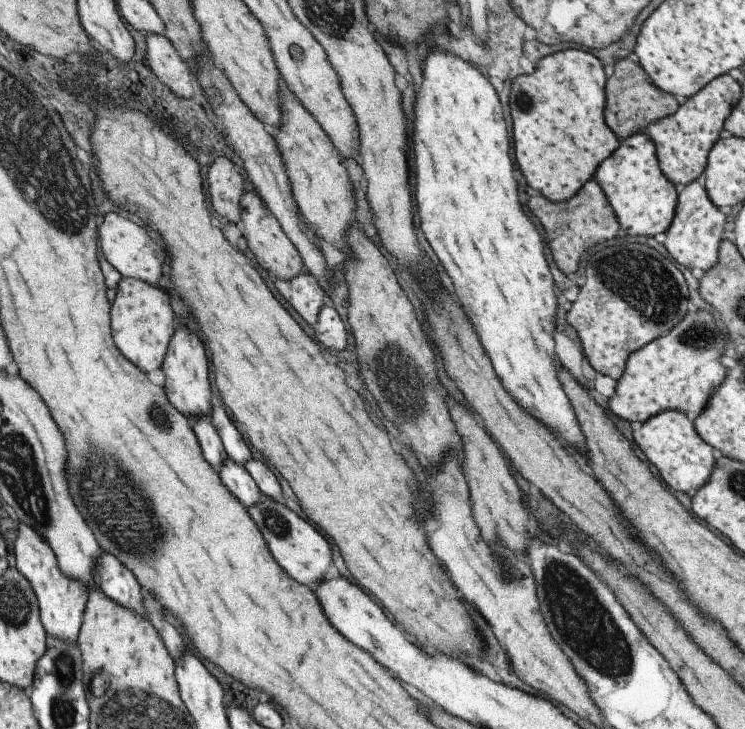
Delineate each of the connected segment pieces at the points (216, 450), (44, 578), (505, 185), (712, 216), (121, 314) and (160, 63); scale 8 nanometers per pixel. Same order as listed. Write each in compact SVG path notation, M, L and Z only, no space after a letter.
M190 416L189 418L193 423L194 432L196 432L196 438L206 462L219 470L220 466L226 462L228 455L218 431L212 424L211 416Z
M18 524L18 535L14 542L14 552L18 572L30 582L38 600L40 622L50 639L58 638L62 642L77 642L82 618L88 600L86 582L68 578L58 568L58 560L50 544L30 526Z
M434 48L426 56L426 62L422 68L422 86L416 94L416 104L414 104L414 134L412 134L412 150L414 150L414 162L416 162L416 208L418 208L418 216L420 216L420 228L426 236L426 240L430 242L432 250L436 252L436 258L440 260L444 272L452 280L454 294L458 296L462 308L466 310L466 316L474 324L478 338L480 338L482 346L486 348L488 356L492 358L494 370L496 370L498 378L502 380L504 388L510 390L510 394L514 394L518 404L524 406L532 416L536 416L542 424L546 424L550 430L560 434L568 446L576 446L576 448L584 450L582 432L578 428L578 422L574 418L570 402L568 402L568 398L566 398L566 394L556 378L556 368L560 364L556 354L554 354L554 340L552 340L554 314L556 314L556 294L554 294L554 280L552 280L552 274L550 274L546 258L544 258L544 240L540 234L536 234L536 226L522 212L522 206L518 202L518 194L516 194L518 182L514 178L514 164L510 158L510 138L508 138L508 130L506 130L506 120L502 116L500 98L487 77L486 73L478 70L477 66L458 58L456 54L452 54L448 50Z
M692 181L685 187L679 188L676 214L674 214L670 228L665 232L664 248L678 264L682 264L690 270L692 268L710 270L718 264L720 241L722 241L727 220L728 216L710 200L705 186Z
M123 277L116 288L112 304L112 338L120 352L144 372L161 368L176 330L176 318L168 295L157 285L128 277Z
M145 34L146 56L144 61L150 70L172 90L176 96L184 96L188 100L194 96L196 80L189 72L185 60L180 58L172 42L161 34Z

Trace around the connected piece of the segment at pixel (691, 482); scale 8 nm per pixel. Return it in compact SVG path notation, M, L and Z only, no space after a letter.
M667 410L655 414L633 432L634 442L646 454L646 458L658 468L662 480L674 490L700 490L712 476L717 451L696 432L690 416L682 411Z

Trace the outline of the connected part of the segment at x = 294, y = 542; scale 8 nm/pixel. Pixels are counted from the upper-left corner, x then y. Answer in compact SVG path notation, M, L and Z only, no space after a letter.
M260 494L260 502L248 512L258 524L264 540L268 542L268 548L274 560L282 566L282 570L286 570L286 574L290 574L290 578L314 590L314 586L318 586L322 580L326 580L331 575L328 570L334 564L334 556L332 556L332 548L328 540L318 530L314 530L310 524L306 524L298 514L270 500L266 494Z

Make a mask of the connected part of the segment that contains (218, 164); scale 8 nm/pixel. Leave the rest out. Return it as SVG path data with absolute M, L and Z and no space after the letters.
M216 158L210 166L208 184L210 184L210 202L218 214L238 224L240 218L240 200L244 196L244 180L228 158Z

